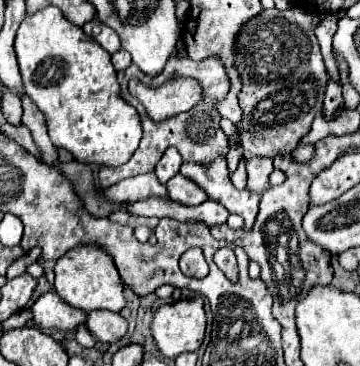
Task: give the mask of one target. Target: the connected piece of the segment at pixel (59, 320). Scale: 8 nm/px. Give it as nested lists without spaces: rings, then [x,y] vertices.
[[[56,292],[42,294],[30,310],[34,314],[34,324],[40,330],[54,328],[68,332],[78,328],[80,324],[86,324],[88,318],[82,310],[74,310],[72,306],[66,306],[66,302],[62,302]]]

